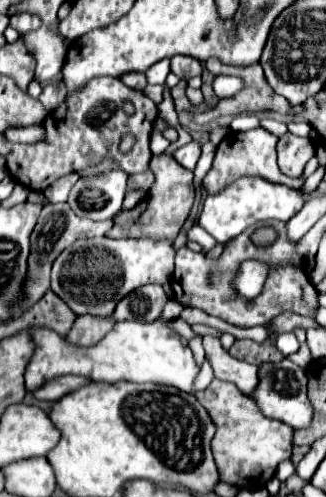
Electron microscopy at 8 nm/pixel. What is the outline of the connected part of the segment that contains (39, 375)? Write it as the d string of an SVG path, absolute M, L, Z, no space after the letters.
M157 319L153 323L117 323L111 333L107 333L99 343L91 347L81 347L69 343L63 335L55 333L47 327L29 327L29 335L35 343L33 357L25 369L25 385L27 391L41 387L45 381L59 375L83 375L95 381L133 381L133 383L159 383L171 385L181 391L191 391L191 383L195 381L199 367L189 349L189 341L179 333L167 327L165 319Z

